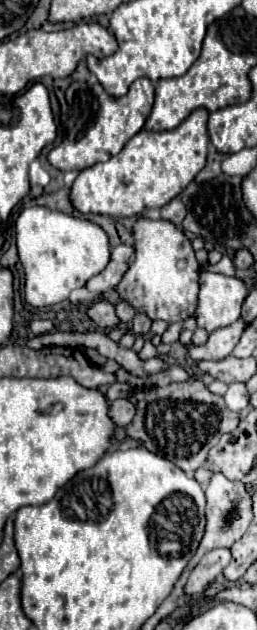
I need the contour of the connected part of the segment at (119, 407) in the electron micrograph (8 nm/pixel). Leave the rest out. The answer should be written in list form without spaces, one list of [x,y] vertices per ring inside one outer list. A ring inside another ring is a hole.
[[[116,399],[110,403],[110,417],[118,427],[126,427],[134,419],[134,405],[128,399]]]

